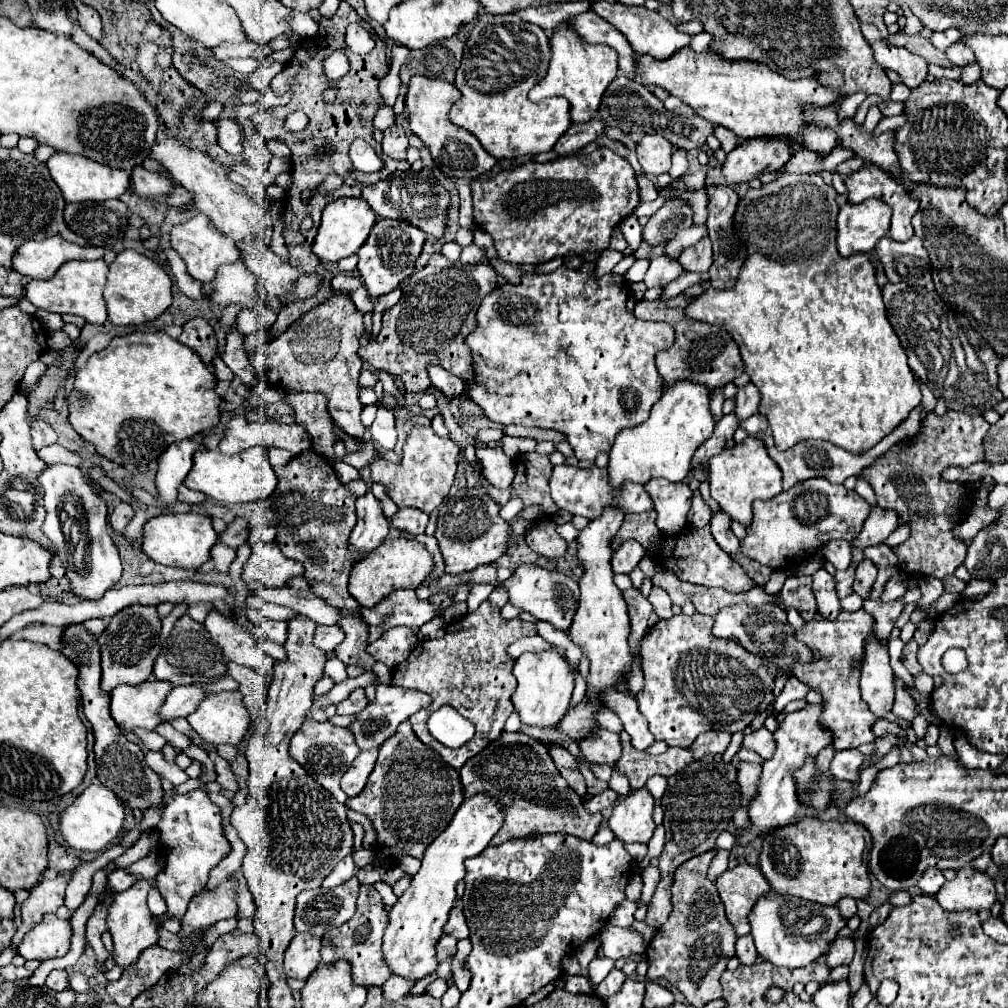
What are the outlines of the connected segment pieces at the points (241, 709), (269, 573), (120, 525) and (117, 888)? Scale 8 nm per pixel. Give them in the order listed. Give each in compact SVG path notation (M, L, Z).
M239 690L209 694L187 720L193 730L213 746L237 746L249 728L249 714Z
M259 542L251 550L253 552L243 564L241 574L247 590L251 590L251 582L255 582L255 586L287 586L289 578L303 576L303 566L285 558L275 542Z
M121 502L121 504L113 510L113 514L111 514L111 518L109 518L113 532L115 532L117 536L121 536L123 530L125 530L125 526L133 520L133 516L135 516L135 510L131 508L131 504L129 504L129 502Z
M118 869L108 875L108 886L117 893L125 891L129 888L129 876L133 876L132 882L142 879L139 875L128 874L125 869Z

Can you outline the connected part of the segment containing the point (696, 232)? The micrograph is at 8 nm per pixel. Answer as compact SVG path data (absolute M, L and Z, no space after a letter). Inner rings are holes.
M693 224L693 226L687 228L687 230L679 230L679 234L677 234L671 242L667 242L665 252L667 252L667 256L671 256L671 258L679 258L679 254L681 254L687 246L691 246L691 244L703 240L705 236L707 236L707 228Z

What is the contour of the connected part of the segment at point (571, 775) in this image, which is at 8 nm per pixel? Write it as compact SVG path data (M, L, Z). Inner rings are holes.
M561 768L559 770L561 772L561 776L567 780L567 784L581 796L581 798L585 798L589 792L587 792L587 784L585 784L585 778L583 778L583 774L579 772L579 770L569 770L569 768Z

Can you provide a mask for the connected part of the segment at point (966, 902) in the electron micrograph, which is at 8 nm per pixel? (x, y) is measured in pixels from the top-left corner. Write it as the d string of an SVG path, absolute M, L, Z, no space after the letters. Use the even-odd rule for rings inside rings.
M963 866L957 870L957 876L951 882L943 884L943 890L935 896L939 906L947 912L963 910L989 910L997 900L993 880L985 872L975 870L973 866Z

